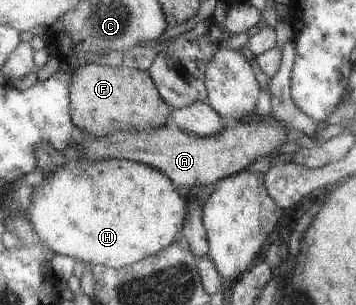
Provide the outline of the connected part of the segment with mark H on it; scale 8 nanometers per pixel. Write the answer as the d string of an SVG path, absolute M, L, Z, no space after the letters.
M75 159L75 161L67 161L67 165L61 165L59 171L51 173L47 179L43 177L43 181L39 185L35 185L29 192L29 203L26 207L26 217L30 221L30 227L35 233L35 238L43 242L53 254L69 255L78 263L89 263L93 265L103 265L104 268L125 267L125 265L131 265L133 261L139 261L139 259L145 259L147 255L155 253L160 249L166 248L179 234L181 224L185 215L185 201L179 197L175 185L159 171L147 167L147 165L139 165L139 163L133 163L133 161L119 161L119 159L105 159L105 161L89 161L89 159Z

